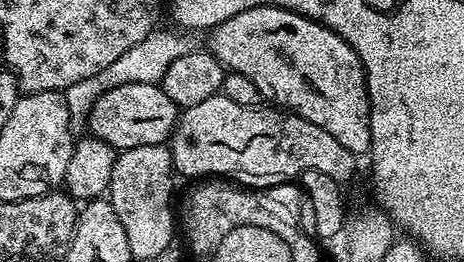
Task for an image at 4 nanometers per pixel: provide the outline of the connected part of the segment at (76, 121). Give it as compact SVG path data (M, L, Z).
M153 32L148 35L146 40L139 41L134 48L127 49L122 56L118 56L113 64L104 68L102 72L96 73L93 77L87 77L84 81L70 85L65 93L68 111L71 116L71 124L75 131L83 131L87 127L87 118L92 105L97 101L101 94L109 91L110 88L120 87L122 84L132 83L154 83L163 81L166 69L180 55L182 46L175 36L170 32Z

